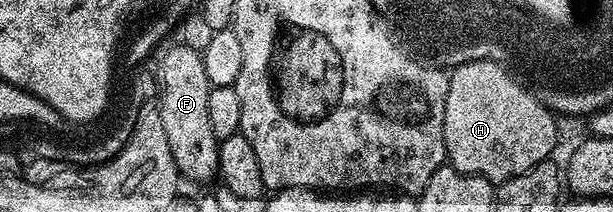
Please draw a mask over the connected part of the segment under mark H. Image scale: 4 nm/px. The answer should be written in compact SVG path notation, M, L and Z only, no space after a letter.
M471 61L467 65L456 65L449 73L449 95L445 99L443 138L447 161L457 171L483 177L492 183L507 181L529 171L529 167L537 167L537 163L548 160L559 137L559 129L555 126L556 114L505 70L502 64L493 61Z

